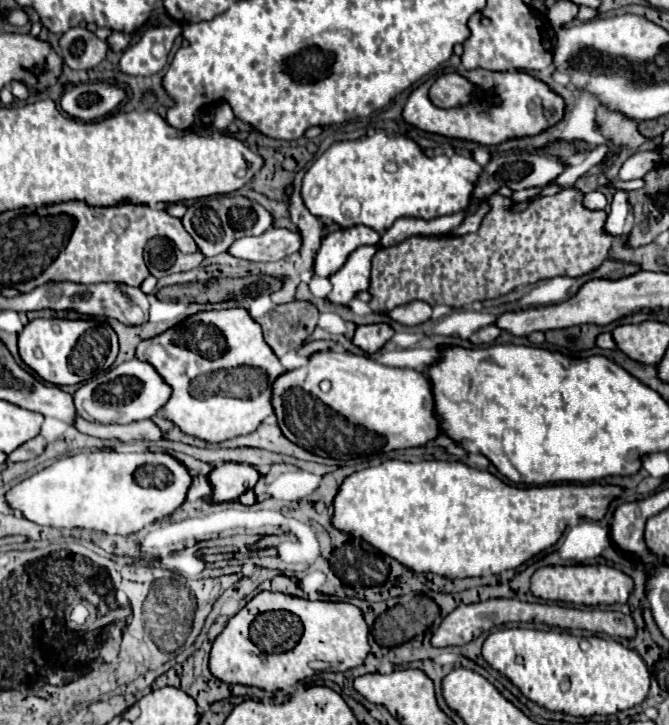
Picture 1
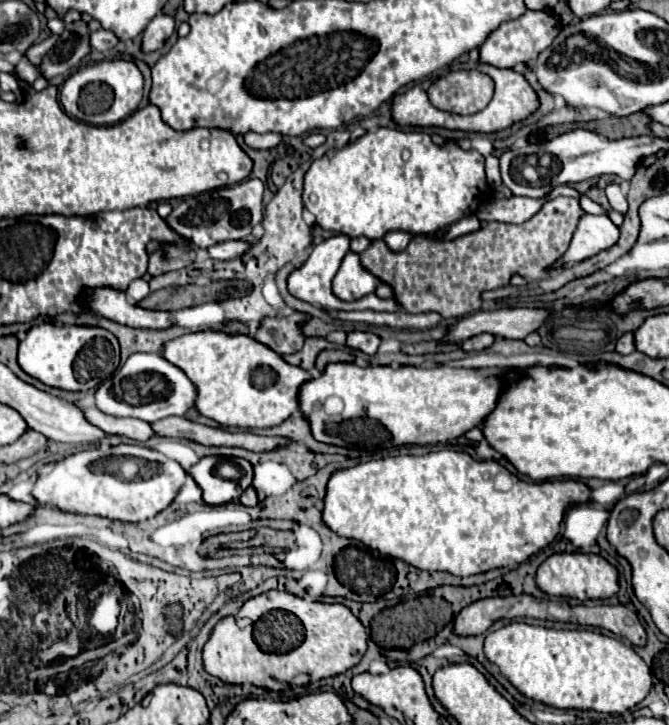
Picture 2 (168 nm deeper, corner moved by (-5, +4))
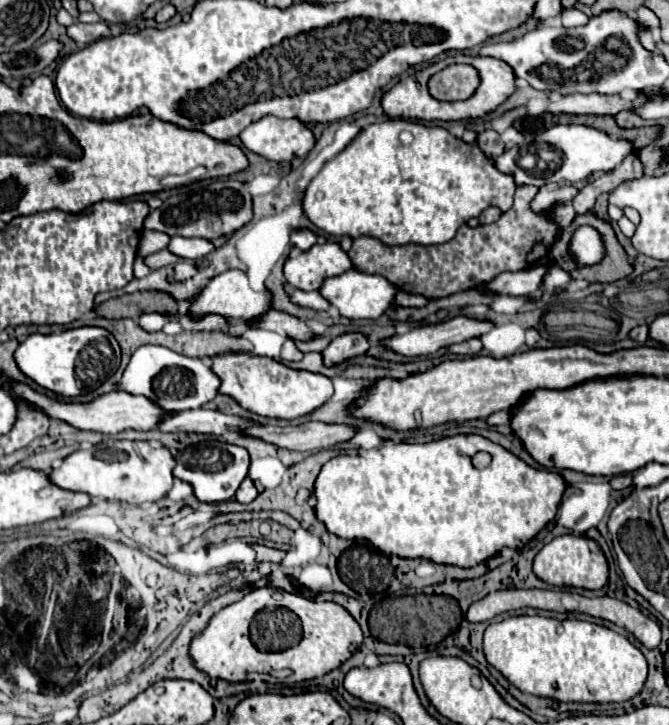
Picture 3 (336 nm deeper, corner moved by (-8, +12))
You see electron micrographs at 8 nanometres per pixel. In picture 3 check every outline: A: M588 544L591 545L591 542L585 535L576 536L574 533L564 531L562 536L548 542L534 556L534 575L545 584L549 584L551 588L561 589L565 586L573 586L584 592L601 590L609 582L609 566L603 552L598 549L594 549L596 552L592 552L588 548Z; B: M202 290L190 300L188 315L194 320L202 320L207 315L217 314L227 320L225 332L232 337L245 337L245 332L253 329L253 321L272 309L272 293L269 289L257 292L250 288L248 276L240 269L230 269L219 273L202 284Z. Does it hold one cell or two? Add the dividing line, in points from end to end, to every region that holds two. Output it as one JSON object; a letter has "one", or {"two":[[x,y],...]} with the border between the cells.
{"A":"one","B":"one"}

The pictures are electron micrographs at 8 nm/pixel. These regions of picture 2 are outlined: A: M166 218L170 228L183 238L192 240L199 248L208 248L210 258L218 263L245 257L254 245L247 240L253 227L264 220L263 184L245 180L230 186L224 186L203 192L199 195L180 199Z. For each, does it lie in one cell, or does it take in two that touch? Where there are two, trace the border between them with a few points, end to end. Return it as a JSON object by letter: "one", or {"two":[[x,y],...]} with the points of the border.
{"A":{"two":[[242,239],[227,239],[214,243],[208,248]]}}

